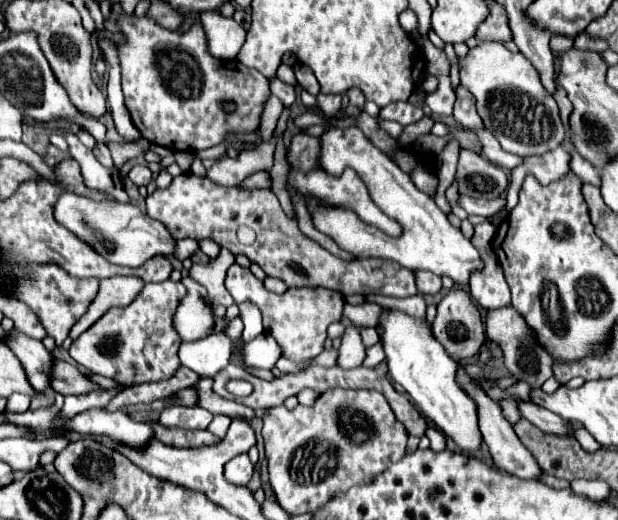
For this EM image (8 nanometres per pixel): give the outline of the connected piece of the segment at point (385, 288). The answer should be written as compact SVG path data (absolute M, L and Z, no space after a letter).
M181 173L173 177L171 187L155 189L155 193L147 197L147 215L169 227L173 239L211 237L219 247L229 249L233 255L245 255L251 263L257 263L265 275L285 281L287 287L307 287L309 279L311 287L325 287L341 295L381 293L411 297L419 293L415 273L397 261L375 257L345 261L305 237L297 221L285 217L279 199L269 189L241 191L237 187L221 187L209 177Z

